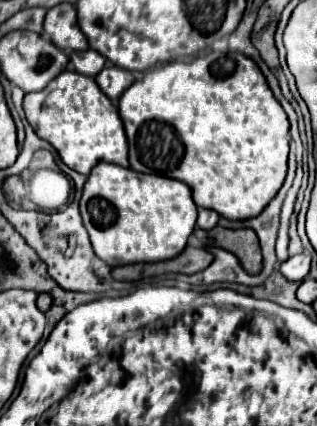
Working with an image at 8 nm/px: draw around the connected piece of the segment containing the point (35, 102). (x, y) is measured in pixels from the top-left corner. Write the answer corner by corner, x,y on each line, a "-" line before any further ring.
74,71
60,73
46,89
24,97
24,113
36,135
48,141
70,169
88,175
102,161
128,167
128,145
118,107
98,89
94,77

